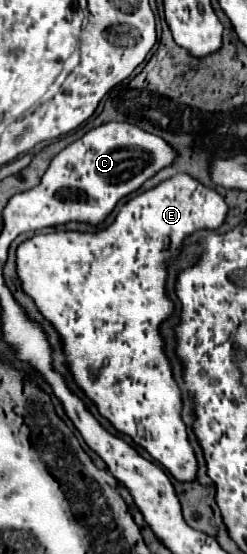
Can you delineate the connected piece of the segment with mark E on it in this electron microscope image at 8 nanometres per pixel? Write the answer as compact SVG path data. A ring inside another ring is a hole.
M179 173L163 183L159 183L157 187L149 189L149 191L143 191L139 195L135 195L133 199L129 199L117 213L115 221L99 231L55 231L55 233L39 233L39 235L33 235L31 239L25 239L19 247L17 247L17 277L19 277L19 283L21 283L21 289L25 295L29 295L33 299L33 303L37 305L39 313L43 315L45 321L49 321L55 331L59 333L61 337L61 343L63 343L63 349L65 349L65 365L69 369L69 373L73 375L73 381L77 383L77 387L95 403L97 411L101 417L105 417L107 421L111 421L111 425L121 431L123 435L129 435L139 447L143 447L157 463L161 463L161 467L171 475L175 477L177 481L181 483L193 483L197 479L197 457L195 457L195 451L189 443L189 435L187 435L187 425L183 423L183 393L181 389L177 387L175 379L173 379L173 371L171 371L171 363L165 355L165 341L163 341L163 335L159 331L161 323L165 319L171 317L173 309L175 309L175 303L167 297L165 293L165 281L167 281L167 267L169 267L169 261L173 257L179 257L181 251L183 251L183 241L185 237L193 235L195 231L199 229L219 229L223 223L225 223L225 217L227 217L227 203L223 201L223 197L215 191L215 189L209 189L209 187L203 187L199 181L195 181L191 175L185 175L185 173Z

